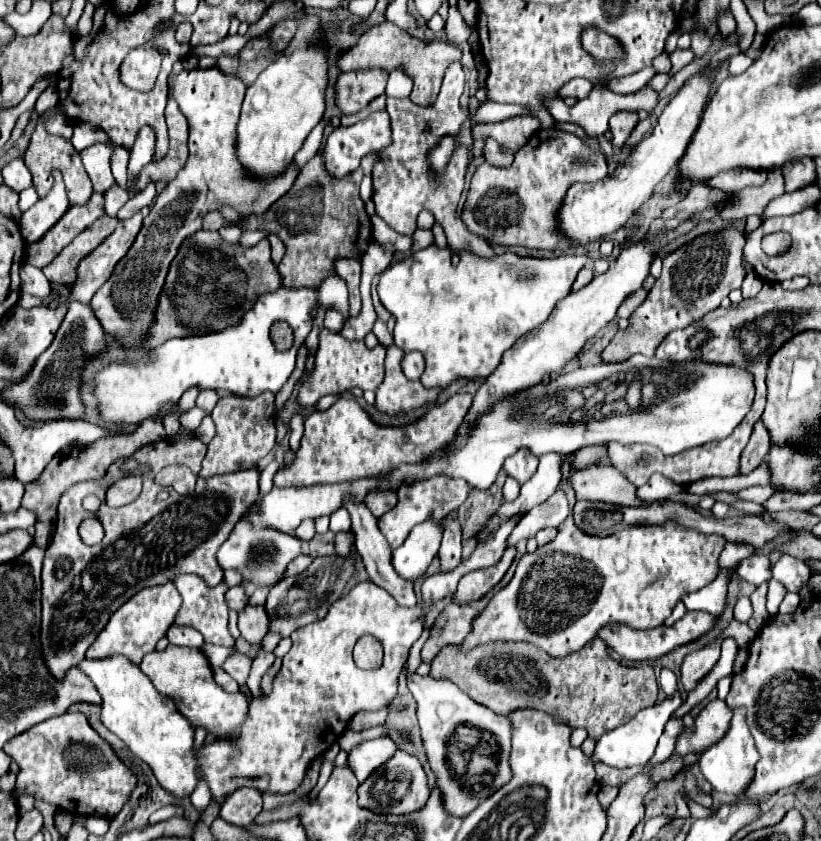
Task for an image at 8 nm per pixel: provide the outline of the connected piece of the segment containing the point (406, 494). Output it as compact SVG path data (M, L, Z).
M444 476L430 478L430 480L424 480L424 482L412 484L412 486L402 486L400 492L398 492L398 506L392 512L386 512L384 516L378 518L378 528L386 536L390 548L394 550L406 540L408 532L416 524L420 524L424 520L444 518L446 514L456 510L466 500L468 492L470 492L470 486L464 480L454 480L454 478L444 478Z

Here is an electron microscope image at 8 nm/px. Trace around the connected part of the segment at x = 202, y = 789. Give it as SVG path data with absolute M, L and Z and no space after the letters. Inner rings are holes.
M199 778L198 786L190 796L190 800L199 812L199 815L208 807L211 802L211 798L211 792L206 784L206 781Z

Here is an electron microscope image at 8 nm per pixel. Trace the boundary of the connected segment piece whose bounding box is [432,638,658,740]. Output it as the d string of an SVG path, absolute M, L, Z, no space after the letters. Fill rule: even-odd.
M600 638L564 658L552 658L534 644L492 642L468 654L440 654L432 662L432 676L454 682L472 700L498 714L516 708L542 710L556 720L568 722L572 728L586 728L588 736L594 740L626 724L658 698L654 670L650 666L622 666L608 656L606 644ZM438 662L442 664L436 666Z

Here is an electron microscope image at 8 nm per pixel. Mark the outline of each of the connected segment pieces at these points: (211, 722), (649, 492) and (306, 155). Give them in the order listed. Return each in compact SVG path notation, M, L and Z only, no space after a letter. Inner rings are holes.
M168 644L162 652L150 652L140 662L140 670L152 680L154 688L170 696L180 710L192 724L192 728L206 728L206 732L212 732L216 738L220 736L236 736L240 724L244 722L244 716L248 712L248 696L244 692L228 694L224 692L212 678L212 670L208 660L202 656L198 648L184 648Z
M656 474L652 476L652 480L648 480L648 484L638 488L638 496L646 502L664 502L682 490L684 488L680 484L674 484L672 480L664 480L664 476Z
M322 118L322 122L320 124L316 124L316 128L308 134L308 140L304 142L304 146L300 148L300 152L296 154L296 164L302 168L312 156L316 156L318 152L320 152L320 148L322 148L322 136L324 136L324 128L326 128L326 124L328 124L328 118Z

